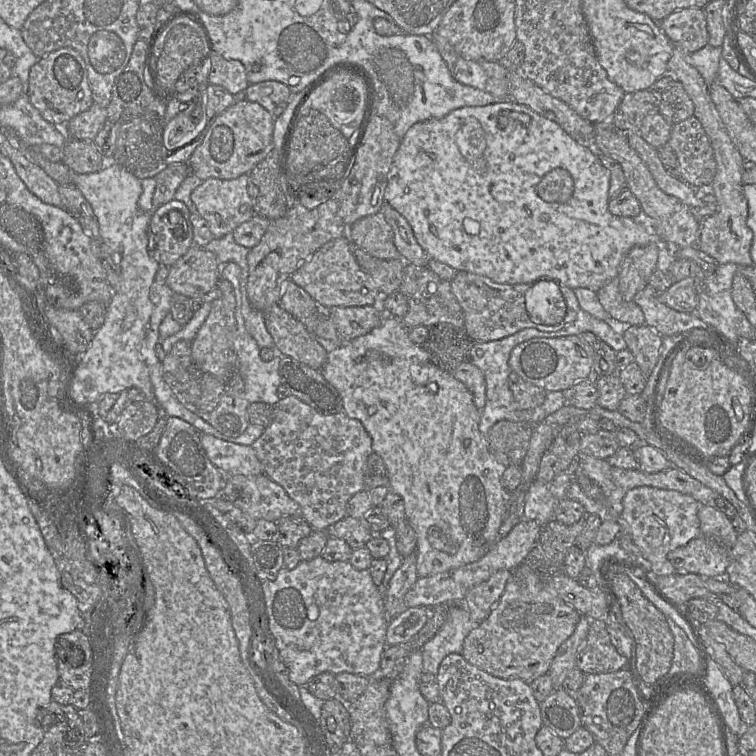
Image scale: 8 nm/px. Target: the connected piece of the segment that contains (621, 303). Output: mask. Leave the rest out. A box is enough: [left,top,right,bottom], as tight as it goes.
[596,276,646,325]

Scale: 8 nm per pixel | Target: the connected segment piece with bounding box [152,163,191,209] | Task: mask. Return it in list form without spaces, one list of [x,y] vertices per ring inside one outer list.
[[[188,163],[167,165],[158,173],[155,176],[156,186],[152,199],[154,209],[175,199],[176,190],[190,173]]]

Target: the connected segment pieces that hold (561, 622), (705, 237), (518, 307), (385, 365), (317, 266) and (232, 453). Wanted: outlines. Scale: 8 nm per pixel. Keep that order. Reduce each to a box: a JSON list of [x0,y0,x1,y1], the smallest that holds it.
[[462,564,580,683],[667,46,753,266],[450,271,581,342],[319,315,510,577],[290,236,381,307],[200,432,263,476]]

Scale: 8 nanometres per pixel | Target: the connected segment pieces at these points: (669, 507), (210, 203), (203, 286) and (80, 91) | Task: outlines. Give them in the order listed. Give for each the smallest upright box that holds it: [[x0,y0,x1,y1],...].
[[622,486,701,576],[191,174,255,238],[167,245,220,297],[28,48,94,128]]

